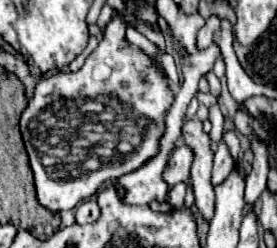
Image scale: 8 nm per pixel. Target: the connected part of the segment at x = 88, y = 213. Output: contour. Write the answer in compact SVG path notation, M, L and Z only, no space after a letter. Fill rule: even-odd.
M92 198L92 200L86 200L86 202L82 202L82 204L78 206L76 222L78 222L78 224L88 224L88 222L98 220L98 216L100 216L100 208L98 208L96 200Z

